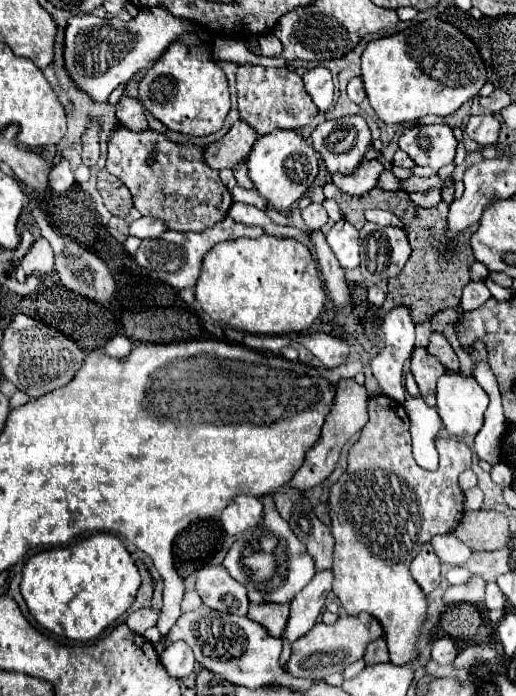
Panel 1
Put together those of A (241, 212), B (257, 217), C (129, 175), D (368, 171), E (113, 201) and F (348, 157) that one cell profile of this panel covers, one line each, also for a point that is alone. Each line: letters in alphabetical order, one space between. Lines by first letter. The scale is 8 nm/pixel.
A B
C
D
E
F

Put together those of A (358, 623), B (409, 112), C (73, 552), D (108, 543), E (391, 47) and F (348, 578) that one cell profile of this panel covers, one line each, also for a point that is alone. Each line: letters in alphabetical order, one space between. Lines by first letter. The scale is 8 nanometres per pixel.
A
B E
C D
F

